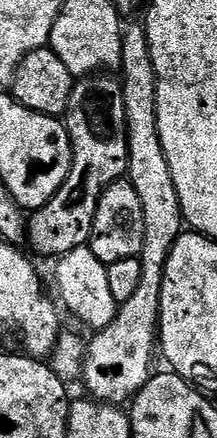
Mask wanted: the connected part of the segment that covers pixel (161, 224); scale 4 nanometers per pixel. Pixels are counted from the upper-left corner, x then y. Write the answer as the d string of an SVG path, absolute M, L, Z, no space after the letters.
M137 21L123 28L122 61L118 78L122 89L122 101L126 101L126 129L128 130L127 182L132 184L138 201L142 201L142 253L138 256L142 265L142 281L130 301L119 304L119 311L110 325L92 335L87 344L88 355L84 358L82 383L88 386L91 398L113 405L124 405L135 399L147 385L153 374L152 351L158 347L160 326L160 298L166 261L174 241L185 230L182 205L178 201L178 189L174 189L174 177L170 177L170 165L162 149L158 133L158 109L156 108L156 74L150 57L148 32L143 22Z

